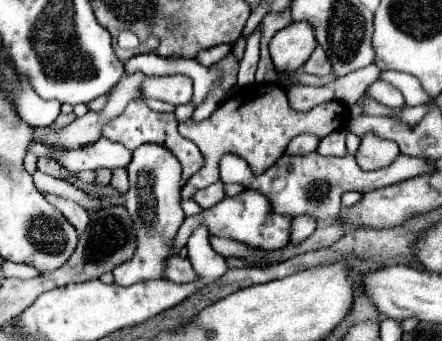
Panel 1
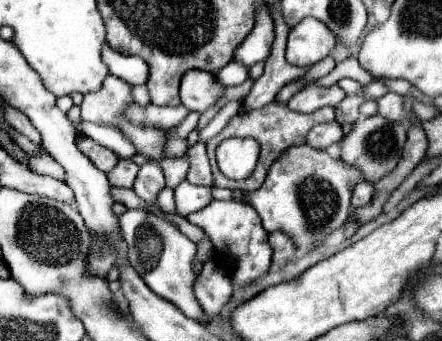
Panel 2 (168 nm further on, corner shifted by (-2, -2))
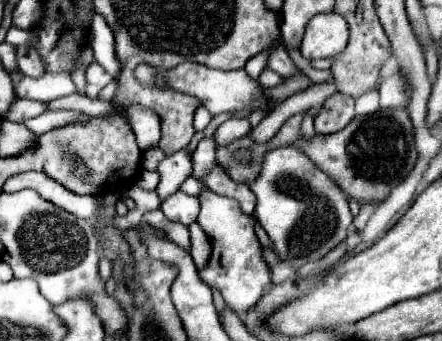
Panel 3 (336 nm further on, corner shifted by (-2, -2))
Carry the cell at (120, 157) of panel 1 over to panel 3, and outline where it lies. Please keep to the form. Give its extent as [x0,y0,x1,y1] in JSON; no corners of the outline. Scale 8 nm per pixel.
[156,150,192,200]

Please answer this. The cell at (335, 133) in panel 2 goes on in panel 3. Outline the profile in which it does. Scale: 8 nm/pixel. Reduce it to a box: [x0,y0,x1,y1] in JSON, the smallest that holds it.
[314,92,354,134]

